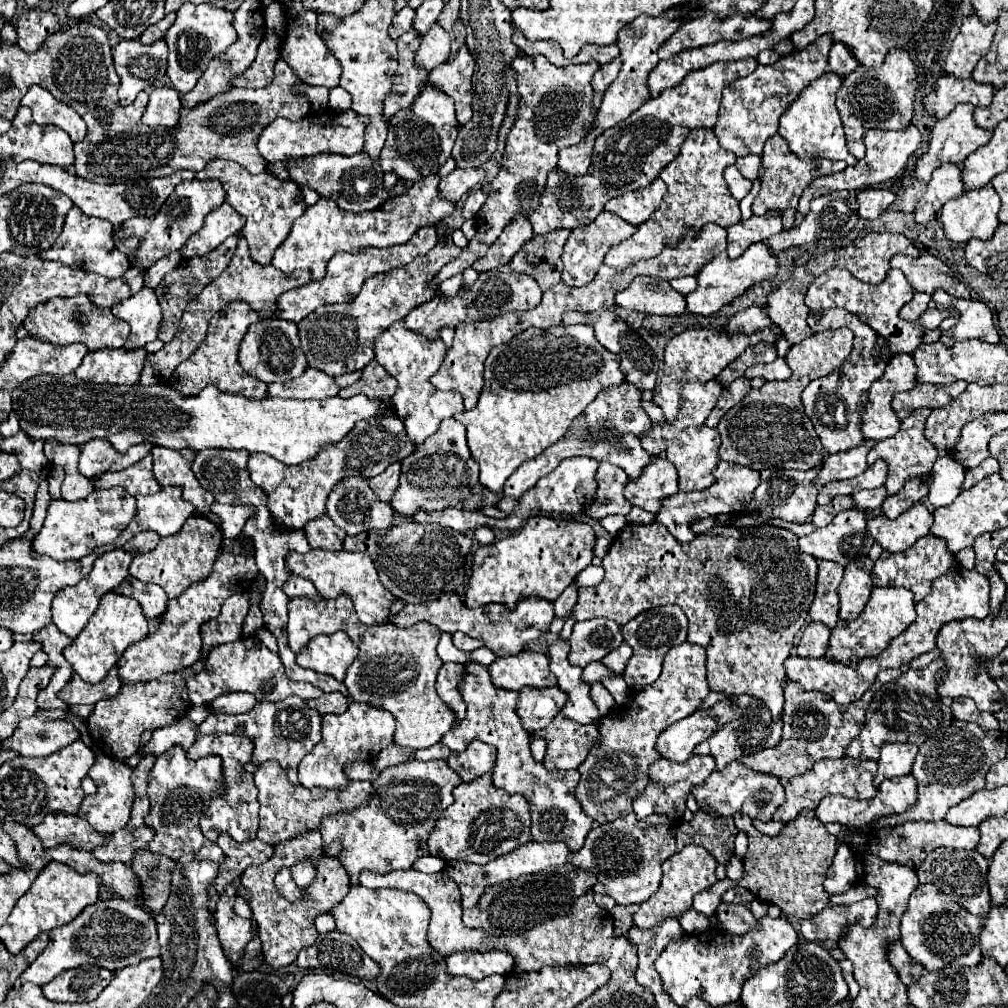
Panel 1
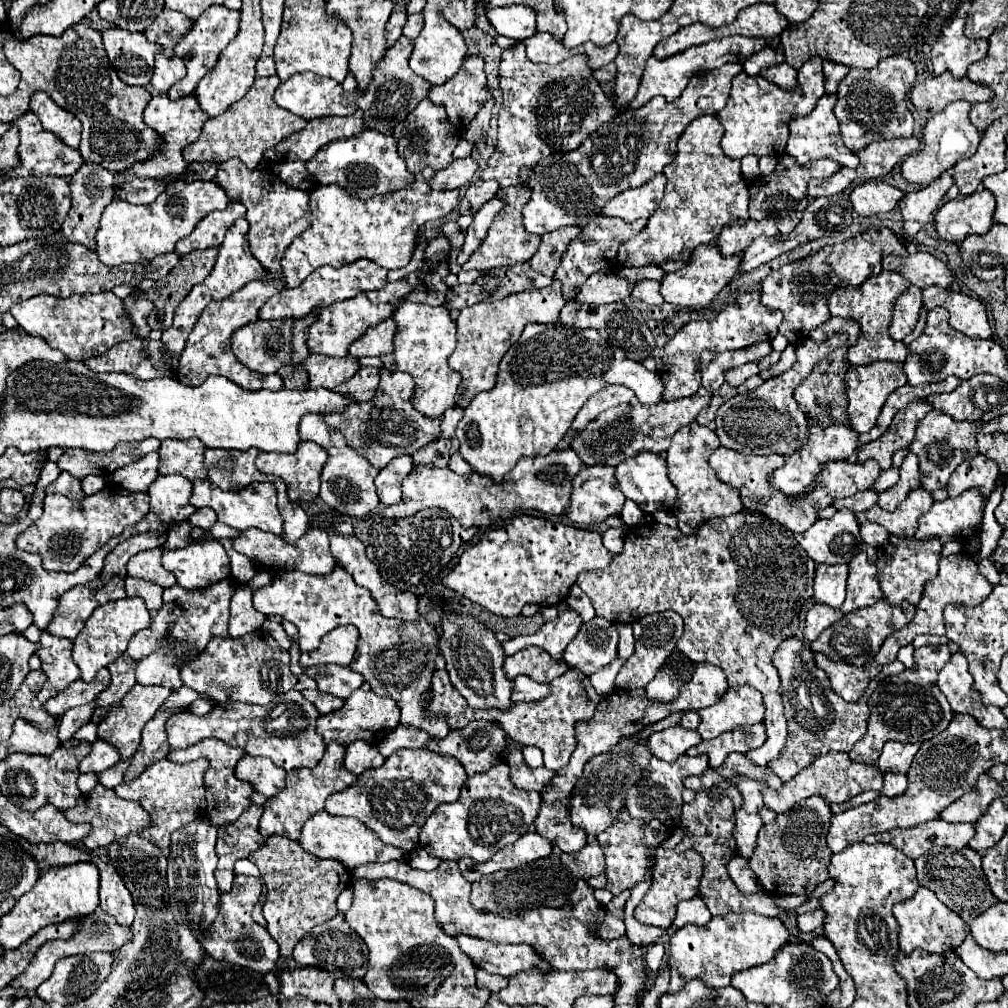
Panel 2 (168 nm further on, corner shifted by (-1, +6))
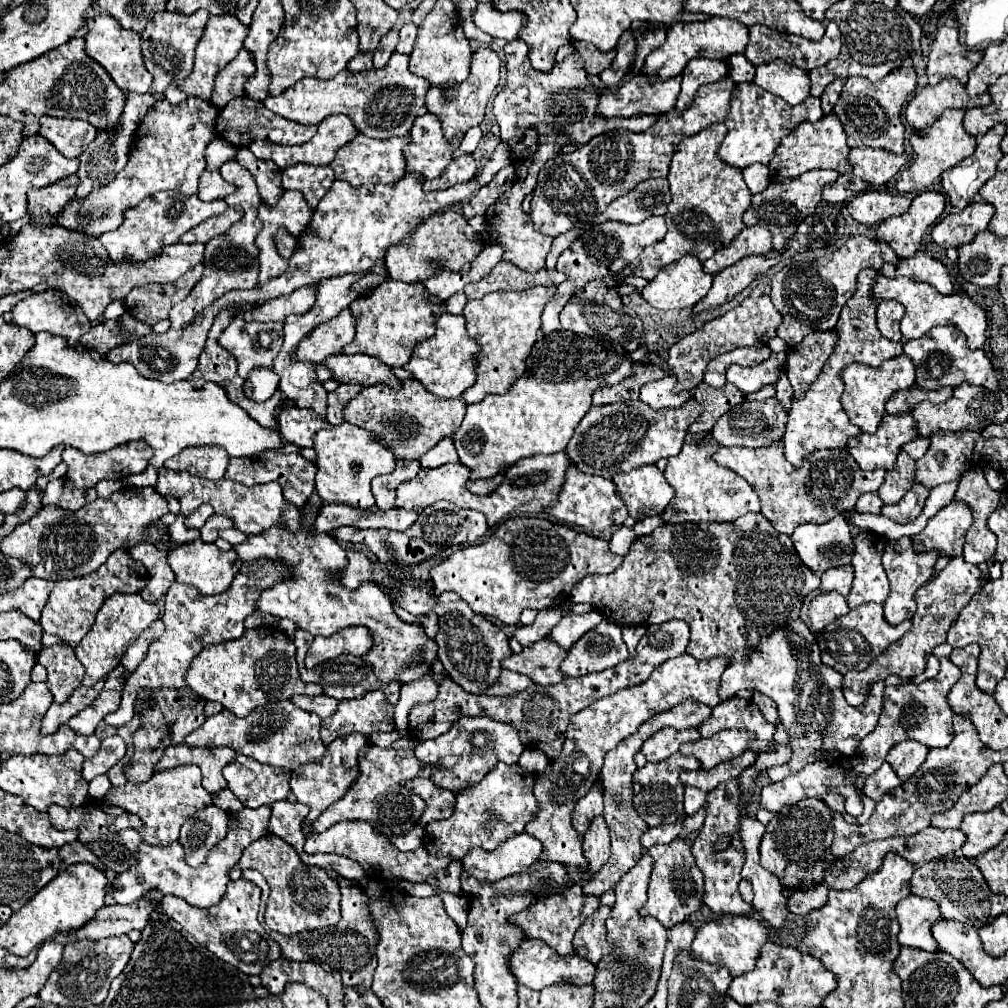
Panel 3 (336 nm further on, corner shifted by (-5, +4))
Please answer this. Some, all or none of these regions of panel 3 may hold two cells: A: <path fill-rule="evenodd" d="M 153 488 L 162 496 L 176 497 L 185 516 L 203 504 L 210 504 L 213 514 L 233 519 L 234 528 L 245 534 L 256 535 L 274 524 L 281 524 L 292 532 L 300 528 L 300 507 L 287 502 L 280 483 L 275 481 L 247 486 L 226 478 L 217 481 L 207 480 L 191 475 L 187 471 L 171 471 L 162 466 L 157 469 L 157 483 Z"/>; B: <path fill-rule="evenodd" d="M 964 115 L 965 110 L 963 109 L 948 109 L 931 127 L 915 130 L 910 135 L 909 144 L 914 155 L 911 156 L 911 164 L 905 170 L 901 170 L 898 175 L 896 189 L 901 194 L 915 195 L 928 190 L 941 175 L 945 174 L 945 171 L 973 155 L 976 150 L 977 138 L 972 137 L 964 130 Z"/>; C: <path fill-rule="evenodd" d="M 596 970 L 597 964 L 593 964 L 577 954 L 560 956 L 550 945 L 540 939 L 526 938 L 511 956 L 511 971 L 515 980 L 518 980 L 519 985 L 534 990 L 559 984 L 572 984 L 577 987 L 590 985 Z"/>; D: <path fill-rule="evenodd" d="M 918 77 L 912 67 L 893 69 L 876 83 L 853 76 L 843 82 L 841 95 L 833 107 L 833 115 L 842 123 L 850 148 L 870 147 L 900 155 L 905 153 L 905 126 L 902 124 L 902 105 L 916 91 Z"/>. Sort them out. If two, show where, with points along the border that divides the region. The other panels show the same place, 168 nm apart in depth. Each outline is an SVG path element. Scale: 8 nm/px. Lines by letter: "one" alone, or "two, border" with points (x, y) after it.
A: one
B: one
C: one
D: one

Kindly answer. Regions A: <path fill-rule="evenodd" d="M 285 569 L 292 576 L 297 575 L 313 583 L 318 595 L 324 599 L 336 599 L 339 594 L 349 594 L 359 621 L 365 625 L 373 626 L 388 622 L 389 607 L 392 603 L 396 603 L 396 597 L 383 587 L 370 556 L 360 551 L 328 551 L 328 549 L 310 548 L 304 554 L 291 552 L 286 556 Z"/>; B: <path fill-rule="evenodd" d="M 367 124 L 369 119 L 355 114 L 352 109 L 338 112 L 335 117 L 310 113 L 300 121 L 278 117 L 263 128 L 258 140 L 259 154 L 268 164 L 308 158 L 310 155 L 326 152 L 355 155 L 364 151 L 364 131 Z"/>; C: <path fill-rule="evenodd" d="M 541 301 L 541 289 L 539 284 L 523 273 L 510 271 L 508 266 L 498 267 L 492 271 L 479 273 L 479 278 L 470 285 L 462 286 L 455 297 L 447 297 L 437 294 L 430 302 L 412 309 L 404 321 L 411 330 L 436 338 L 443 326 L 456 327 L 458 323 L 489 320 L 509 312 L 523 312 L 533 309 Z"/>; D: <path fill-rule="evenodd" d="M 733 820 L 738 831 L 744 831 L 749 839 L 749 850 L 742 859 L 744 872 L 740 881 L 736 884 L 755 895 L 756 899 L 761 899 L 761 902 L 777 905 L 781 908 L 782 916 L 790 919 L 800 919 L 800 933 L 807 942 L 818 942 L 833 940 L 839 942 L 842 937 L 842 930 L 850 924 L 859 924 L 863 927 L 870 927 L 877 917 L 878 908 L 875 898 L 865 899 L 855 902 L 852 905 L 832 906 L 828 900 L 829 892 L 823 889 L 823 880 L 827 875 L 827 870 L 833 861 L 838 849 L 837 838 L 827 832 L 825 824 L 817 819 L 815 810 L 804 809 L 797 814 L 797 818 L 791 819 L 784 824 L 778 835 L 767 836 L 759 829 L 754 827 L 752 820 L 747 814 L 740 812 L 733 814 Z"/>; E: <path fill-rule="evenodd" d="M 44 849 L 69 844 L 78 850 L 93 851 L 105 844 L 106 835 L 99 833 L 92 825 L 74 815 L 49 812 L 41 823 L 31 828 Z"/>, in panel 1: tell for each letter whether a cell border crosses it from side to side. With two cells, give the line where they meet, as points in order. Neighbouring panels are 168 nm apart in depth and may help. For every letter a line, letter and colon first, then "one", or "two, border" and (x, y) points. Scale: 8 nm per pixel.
A: one
B: one
C: one
D: two, border (828, 904), (815, 914), (801, 920)
E: one

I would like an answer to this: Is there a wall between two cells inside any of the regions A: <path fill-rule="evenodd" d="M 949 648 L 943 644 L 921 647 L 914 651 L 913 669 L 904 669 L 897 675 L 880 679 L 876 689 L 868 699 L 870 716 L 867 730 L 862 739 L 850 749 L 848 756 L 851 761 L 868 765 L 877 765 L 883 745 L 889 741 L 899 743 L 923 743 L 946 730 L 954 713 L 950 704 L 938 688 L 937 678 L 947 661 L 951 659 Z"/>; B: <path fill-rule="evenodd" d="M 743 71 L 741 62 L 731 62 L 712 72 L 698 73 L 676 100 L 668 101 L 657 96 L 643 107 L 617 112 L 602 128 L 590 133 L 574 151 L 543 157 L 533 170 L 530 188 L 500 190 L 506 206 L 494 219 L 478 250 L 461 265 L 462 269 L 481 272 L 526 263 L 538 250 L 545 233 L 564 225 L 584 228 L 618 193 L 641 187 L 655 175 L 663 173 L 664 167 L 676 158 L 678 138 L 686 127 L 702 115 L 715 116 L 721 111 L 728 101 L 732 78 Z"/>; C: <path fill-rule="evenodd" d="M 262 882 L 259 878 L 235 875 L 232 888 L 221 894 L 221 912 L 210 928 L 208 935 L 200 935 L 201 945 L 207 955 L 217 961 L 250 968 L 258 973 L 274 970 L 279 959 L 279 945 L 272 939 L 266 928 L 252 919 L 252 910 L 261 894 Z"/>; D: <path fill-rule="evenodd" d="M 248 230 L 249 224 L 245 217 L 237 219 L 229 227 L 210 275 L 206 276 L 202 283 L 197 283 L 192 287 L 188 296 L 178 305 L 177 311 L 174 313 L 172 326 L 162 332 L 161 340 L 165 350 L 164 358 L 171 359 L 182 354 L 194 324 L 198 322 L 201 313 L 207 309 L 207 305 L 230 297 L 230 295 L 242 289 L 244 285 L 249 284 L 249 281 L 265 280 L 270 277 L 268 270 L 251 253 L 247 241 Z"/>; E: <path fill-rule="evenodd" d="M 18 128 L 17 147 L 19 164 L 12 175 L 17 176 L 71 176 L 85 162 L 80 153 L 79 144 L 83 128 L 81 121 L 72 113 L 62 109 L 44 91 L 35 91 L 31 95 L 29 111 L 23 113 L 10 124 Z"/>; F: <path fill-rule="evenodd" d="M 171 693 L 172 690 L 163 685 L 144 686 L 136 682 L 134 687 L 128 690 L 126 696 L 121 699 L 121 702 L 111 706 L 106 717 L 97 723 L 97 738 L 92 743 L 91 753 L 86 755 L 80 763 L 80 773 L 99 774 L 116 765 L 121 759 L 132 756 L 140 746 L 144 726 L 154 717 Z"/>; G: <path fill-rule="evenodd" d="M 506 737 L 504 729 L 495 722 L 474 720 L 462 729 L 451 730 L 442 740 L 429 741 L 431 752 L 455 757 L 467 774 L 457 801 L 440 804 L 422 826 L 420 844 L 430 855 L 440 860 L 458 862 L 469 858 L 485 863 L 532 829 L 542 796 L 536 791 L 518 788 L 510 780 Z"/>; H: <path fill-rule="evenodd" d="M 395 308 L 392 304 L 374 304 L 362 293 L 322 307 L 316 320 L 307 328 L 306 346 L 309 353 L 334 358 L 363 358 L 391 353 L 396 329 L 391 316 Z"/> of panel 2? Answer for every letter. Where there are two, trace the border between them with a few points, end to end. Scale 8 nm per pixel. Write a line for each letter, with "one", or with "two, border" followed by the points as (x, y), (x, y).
A: one
B: two, border (530, 188), (529, 198), (521, 210), (522, 222), (527, 230), (540, 236)
C: one
D: one
E: two, border (29, 110), (45, 128), (56, 134), (66, 144), (77, 149)
F: two, border (97, 738), (99, 737), (110, 742), (120, 753), (121, 758)
G: two, border (505, 762), (495, 764), (488, 770), (478, 772), (467, 778)
H: two, border (390, 318), (388, 317), (371, 327), (356, 340), (348, 348), (349, 355)

